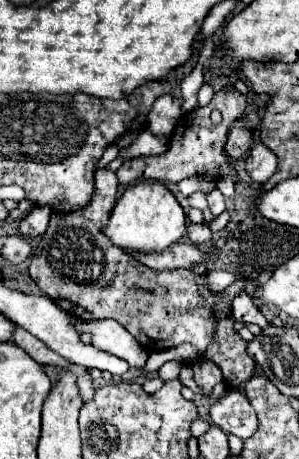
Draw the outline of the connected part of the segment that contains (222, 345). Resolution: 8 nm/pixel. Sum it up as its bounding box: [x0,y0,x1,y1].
[30,168,256,388]

